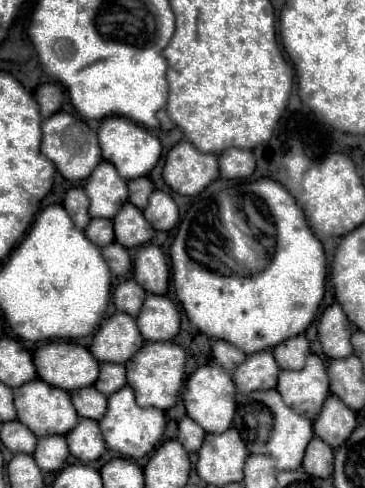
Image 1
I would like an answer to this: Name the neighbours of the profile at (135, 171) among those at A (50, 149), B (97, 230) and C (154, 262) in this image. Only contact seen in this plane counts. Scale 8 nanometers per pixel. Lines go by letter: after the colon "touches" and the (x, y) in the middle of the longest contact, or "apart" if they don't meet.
A: touches (99, 145)
B: apart
C: apart

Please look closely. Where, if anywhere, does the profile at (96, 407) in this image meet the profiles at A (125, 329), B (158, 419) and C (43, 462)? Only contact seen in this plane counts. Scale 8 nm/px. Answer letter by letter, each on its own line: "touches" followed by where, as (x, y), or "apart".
A: apart
B: touches (106, 408)
C: apart

